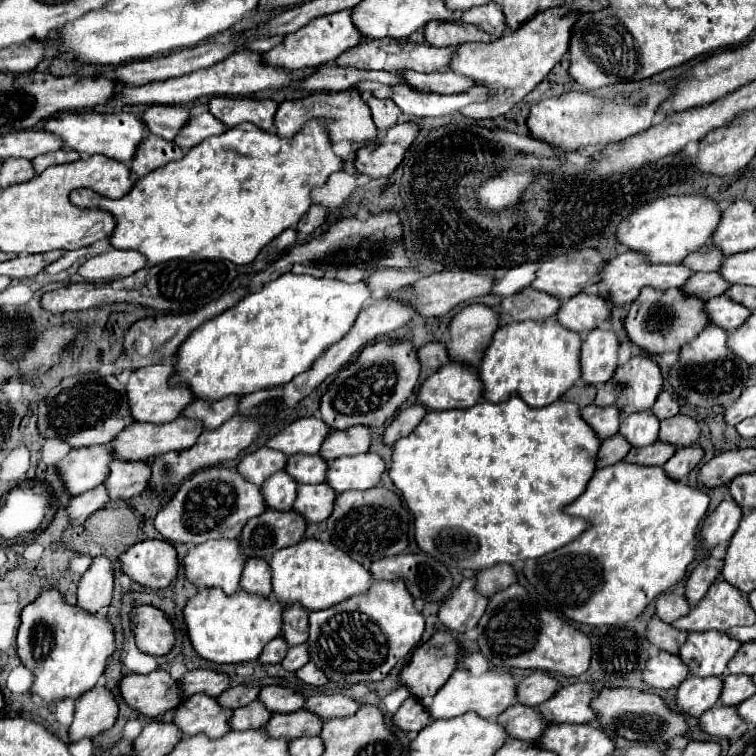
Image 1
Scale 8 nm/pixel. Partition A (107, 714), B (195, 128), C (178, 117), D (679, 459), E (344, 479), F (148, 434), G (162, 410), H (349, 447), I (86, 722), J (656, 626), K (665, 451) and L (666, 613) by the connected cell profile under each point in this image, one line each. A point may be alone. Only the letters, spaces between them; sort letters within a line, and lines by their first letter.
A I
B
C
D
E
F
G
H
J
K
L

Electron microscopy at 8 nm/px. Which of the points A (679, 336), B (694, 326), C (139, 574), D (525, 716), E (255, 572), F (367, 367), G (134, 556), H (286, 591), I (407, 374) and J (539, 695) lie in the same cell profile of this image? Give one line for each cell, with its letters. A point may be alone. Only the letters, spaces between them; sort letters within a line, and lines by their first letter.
A B
C G
D
E
F I
H
J

